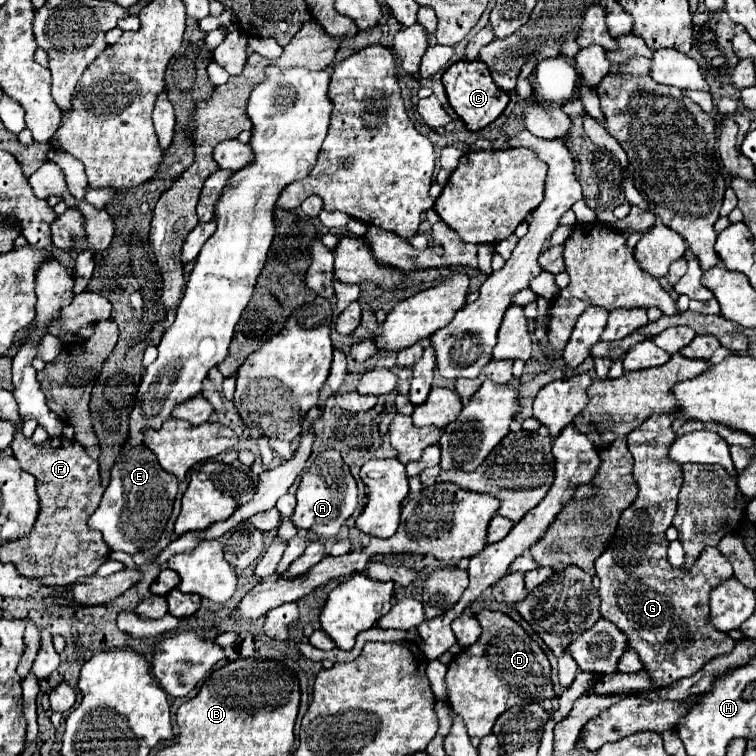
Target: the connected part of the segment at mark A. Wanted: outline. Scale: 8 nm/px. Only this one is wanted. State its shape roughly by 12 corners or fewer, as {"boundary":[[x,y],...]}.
{"boundary":[[338,450],[314,458],[300,480],[296,528],[324,538],[358,506]]}

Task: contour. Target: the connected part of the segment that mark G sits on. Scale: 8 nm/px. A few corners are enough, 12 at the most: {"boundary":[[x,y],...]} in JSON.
{"boundary":[[668,414],[626,436],[640,488],[596,560],[602,618],[666,688],[734,648],[708,638],[718,548],[666,560],[682,466]]}

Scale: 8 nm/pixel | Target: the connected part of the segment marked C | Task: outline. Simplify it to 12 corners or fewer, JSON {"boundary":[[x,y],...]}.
{"boundary":[[480,60],[444,72],[450,106],[466,128],[486,128],[508,94]]}

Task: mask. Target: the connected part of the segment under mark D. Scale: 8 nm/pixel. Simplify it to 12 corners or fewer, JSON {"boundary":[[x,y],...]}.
{"boundary":[[508,614],[448,664],[452,710],[484,738],[512,706],[554,698],[552,668]]}

